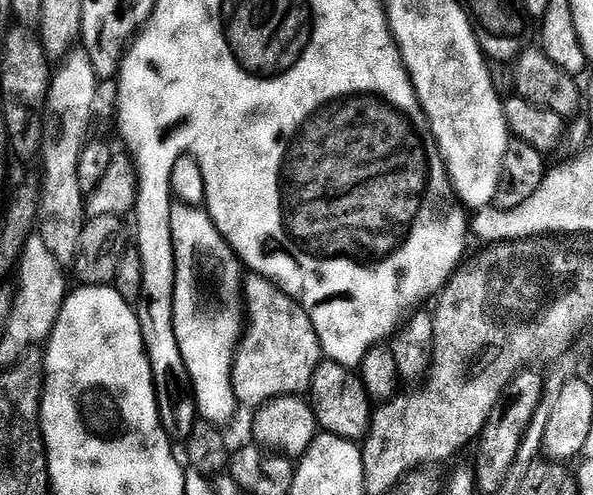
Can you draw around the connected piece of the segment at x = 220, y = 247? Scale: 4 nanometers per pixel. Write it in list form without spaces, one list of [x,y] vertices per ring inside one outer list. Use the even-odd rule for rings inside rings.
[[[185,209],[182,215],[174,214],[172,221],[172,239],[174,241],[174,338],[181,345],[181,356],[184,367],[190,377],[191,393],[195,395],[195,403],[200,414],[198,416],[217,427],[229,422],[235,411],[239,409],[233,387],[233,361],[237,348],[244,335],[247,309],[244,305],[245,269],[234,253],[233,247],[219,233],[208,210]],[[207,252],[219,262],[221,269],[221,301],[223,312],[213,320],[211,327],[208,317],[201,311],[194,311],[197,303],[195,267],[197,255]],[[186,341],[195,343],[195,355],[191,355]]]

